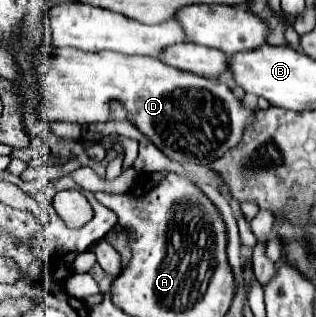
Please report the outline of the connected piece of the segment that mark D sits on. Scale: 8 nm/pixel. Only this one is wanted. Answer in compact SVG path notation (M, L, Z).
M56 49L54 57L36 57L34 67L46 93L44 119L80 125L110 121L110 101L118 101L126 107L128 121L168 159L178 163L208 165L220 159L238 145L242 133L254 121L254 111L246 109L228 85L180 71L160 59L154 61L154 57Z

